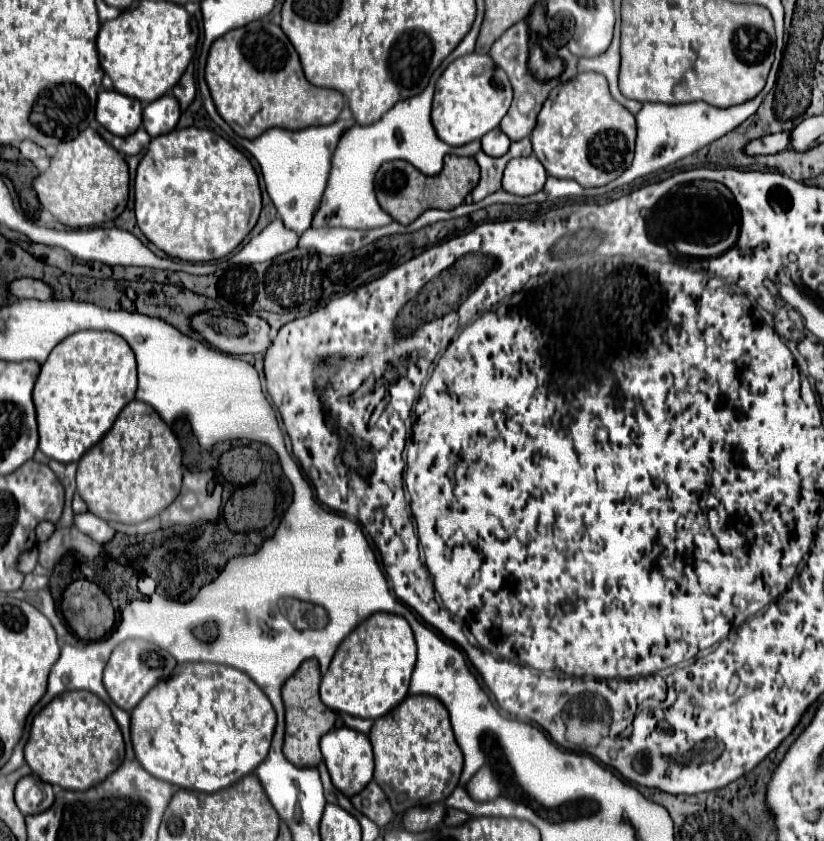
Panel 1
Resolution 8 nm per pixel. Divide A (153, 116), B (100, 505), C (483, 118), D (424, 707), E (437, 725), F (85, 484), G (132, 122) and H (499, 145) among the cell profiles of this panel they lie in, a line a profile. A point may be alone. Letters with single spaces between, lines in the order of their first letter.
A
B F
C
D E
G
H

